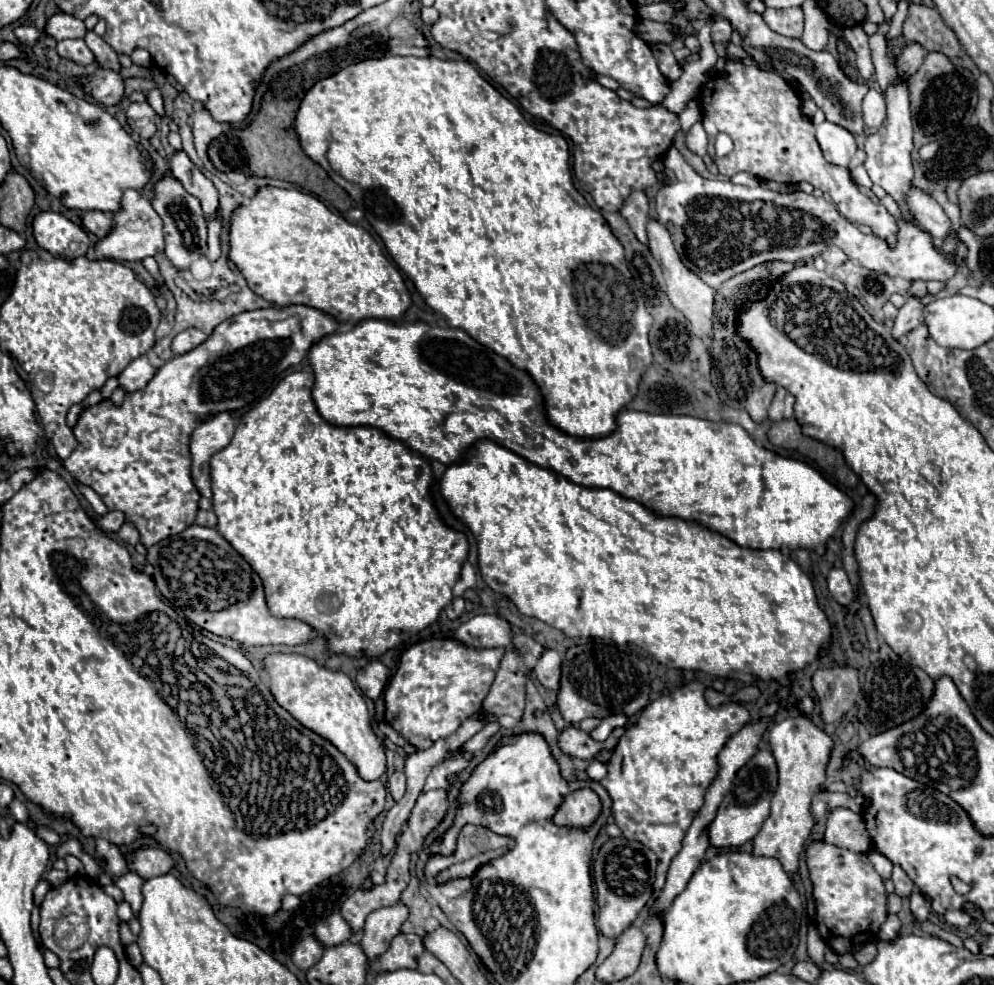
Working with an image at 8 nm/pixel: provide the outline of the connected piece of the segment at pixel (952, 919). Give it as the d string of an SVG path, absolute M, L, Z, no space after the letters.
M946 911L944 921L948 925L954 925L954 927L968 927L972 923L972 917L964 911Z

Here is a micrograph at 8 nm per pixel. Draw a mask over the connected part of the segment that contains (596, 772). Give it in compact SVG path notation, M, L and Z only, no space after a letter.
M592 761L592 763L588 765L586 773L588 773L588 777L590 777L590 779L600 781L600 779L606 775L606 765L604 765L604 763L600 763L600 761Z

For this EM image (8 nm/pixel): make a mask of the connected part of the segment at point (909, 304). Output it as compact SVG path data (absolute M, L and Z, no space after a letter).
M908 295L904 307L900 307L898 317L894 319L892 335L894 335L896 339L904 339L904 335L906 335L908 331L912 331L914 327L918 327L922 321L924 321L924 303L922 303L918 297Z

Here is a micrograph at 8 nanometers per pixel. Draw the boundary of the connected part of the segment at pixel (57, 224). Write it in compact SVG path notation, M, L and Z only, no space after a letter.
M38 213L34 217L34 237L36 243L50 251L52 255L60 255L64 259L76 259L88 255L92 241L88 233L62 213Z

